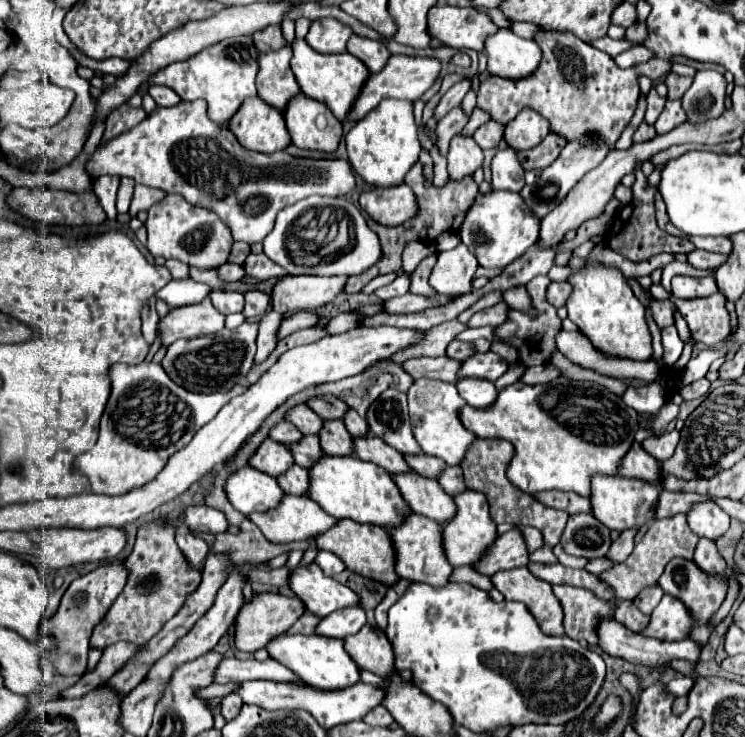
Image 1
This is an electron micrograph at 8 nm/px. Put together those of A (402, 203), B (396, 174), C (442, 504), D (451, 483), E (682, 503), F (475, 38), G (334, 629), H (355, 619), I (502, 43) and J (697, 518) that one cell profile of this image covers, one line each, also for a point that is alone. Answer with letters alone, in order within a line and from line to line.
A
B
C
D
E
F
G H
I
J

